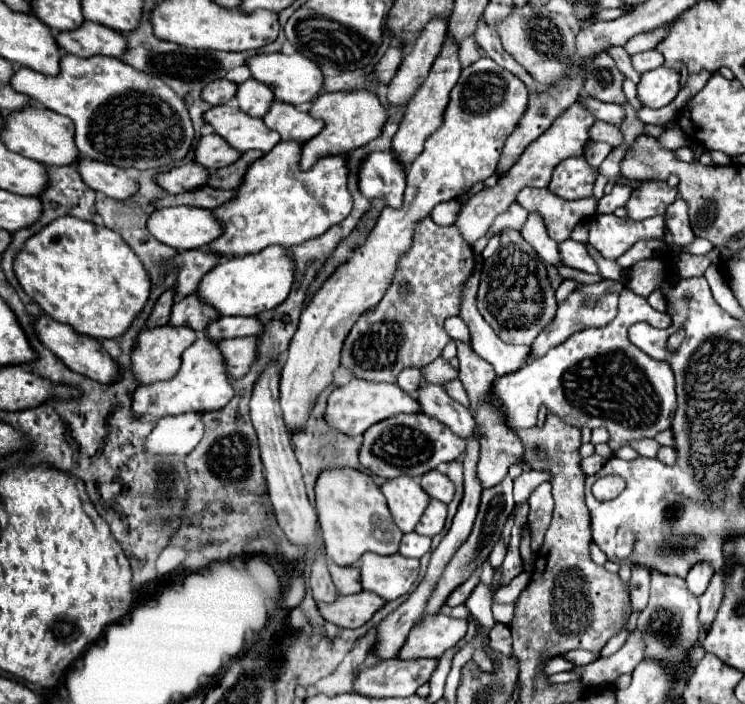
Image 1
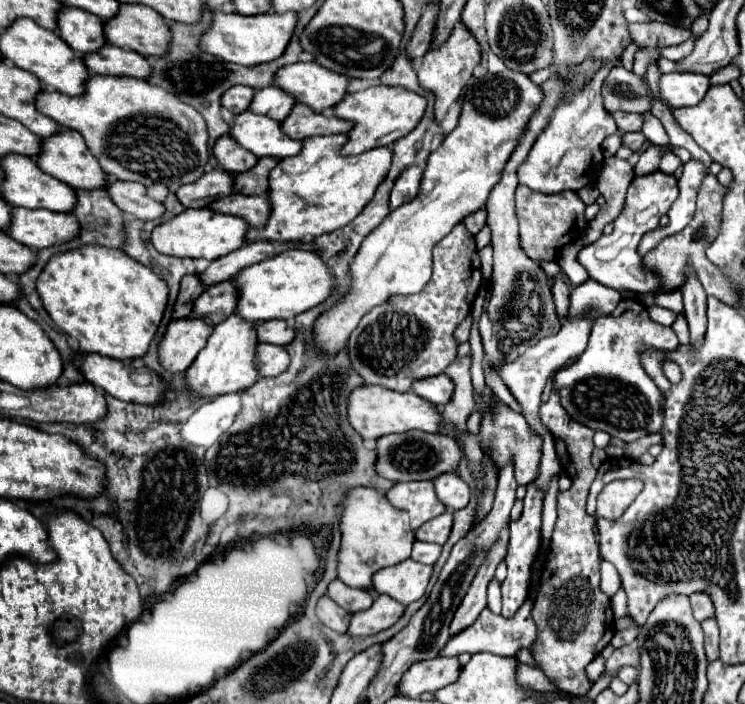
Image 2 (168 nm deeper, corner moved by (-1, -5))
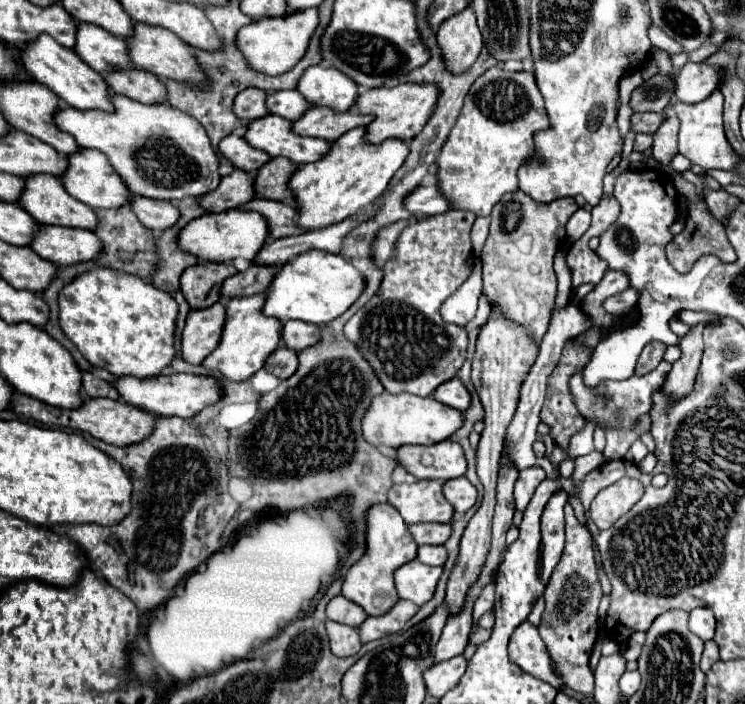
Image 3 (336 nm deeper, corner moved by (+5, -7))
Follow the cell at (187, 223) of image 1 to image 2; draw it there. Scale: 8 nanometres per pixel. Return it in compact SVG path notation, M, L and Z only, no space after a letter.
M198 208L198 210L184 210L182 214L174 216L172 220L166 220L164 224L156 226L152 232L152 244L156 250L168 256L180 256L180 258L204 258L204 260L216 260L228 252L234 252L242 244L246 244L246 232L250 224L232 214L222 214L210 208Z

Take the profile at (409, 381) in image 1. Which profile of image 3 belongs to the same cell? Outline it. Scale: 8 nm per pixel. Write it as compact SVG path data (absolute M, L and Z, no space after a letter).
M452 378L444 384L440 384L434 394L432 394L438 402L450 406L450 408L456 408L456 410L466 410L470 406L470 394L468 390L464 388L464 384L458 380L458 378Z

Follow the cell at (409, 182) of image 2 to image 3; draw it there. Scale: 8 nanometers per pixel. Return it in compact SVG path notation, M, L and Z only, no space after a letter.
M418 186L410 194L406 194L402 206L414 216L434 216L446 212L446 198L442 198L442 192L436 186Z

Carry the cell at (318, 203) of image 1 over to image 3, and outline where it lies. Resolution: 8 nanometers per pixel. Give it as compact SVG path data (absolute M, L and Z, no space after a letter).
M354 128L332 142L330 150L316 162L300 164L290 176L288 188L296 196L296 224L304 230L318 230L338 224L358 210L370 206L388 186L394 172L402 166L408 154L408 144L386 140L382 144L364 142L364 128Z

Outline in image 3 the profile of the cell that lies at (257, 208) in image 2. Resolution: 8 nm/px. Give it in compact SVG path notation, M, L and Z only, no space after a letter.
M254 198L252 202L246 202L240 208L262 214L268 222L272 238L282 238L282 236L292 236L292 234L304 232L304 230L298 230L298 226L294 226L294 206L286 206L276 200Z

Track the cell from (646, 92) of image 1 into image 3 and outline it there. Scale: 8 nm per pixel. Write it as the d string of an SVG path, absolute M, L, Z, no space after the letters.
M686 62L684 68L674 78L674 96L680 102L696 104L708 98L708 94L716 88L720 88L722 74L718 68L706 66L706 64L694 64Z

